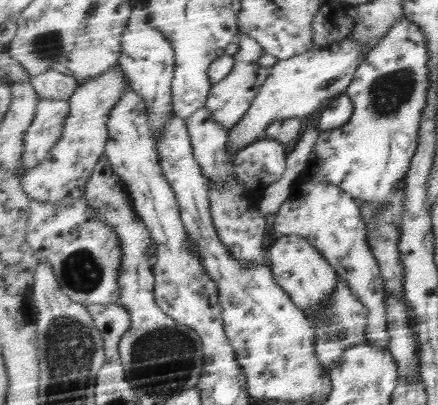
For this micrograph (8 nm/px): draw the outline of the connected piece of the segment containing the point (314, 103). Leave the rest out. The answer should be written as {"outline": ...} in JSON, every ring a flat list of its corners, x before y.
{"outline":[[351,38,341,44,336,43,325,49,315,48,306,54,279,62,277,66,271,68,271,77,261,88,251,110,235,128,230,129,228,150,231,150,231,153,245,150,265,136,265,132,273,123,289,118,306,120,309,114,316,112,330,99,348,93,361,67,361,57,363,57,363,46]]}

